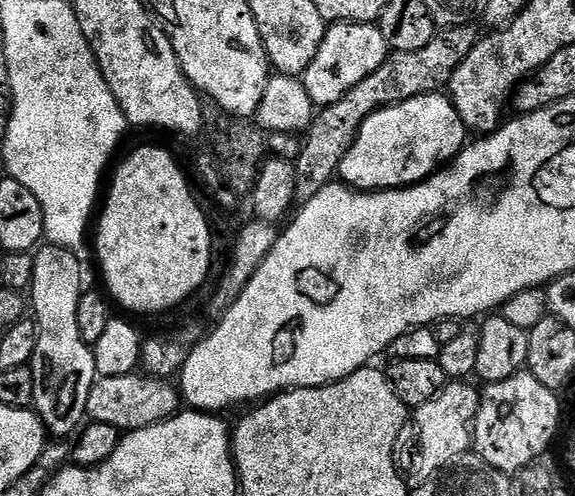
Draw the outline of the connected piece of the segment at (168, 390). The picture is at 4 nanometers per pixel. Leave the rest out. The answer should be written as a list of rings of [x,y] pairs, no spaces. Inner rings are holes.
[[[138,373],[116,377],[101,376],[95,379],[92,393],[88,393],[86,414],[93,422],[112,425],[120,433],[163,423],[180,411],[180,391],[175,384],[174,387],[172,384],[170,379],[143,377]]]

